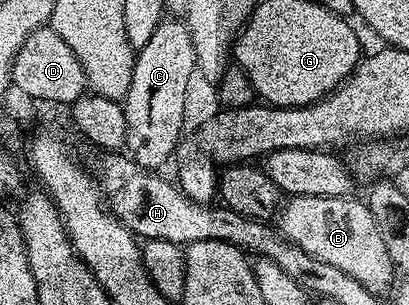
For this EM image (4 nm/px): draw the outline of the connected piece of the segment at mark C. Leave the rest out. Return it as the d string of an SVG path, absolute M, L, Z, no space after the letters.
M164 18L156 26L152 38L144 42L142 48L137 49L132 70L132 82L128 86L128 94L121 101L124 110L124 126L126 127L125 151L131 160L135 160L141 168L151 170L161 169L161 164L166 164L179 151L178 139L184 136L184 110L188 107L186 91L190 88L190 79L196 76L198 59L192 46L190 31L185 19L170 20Z

